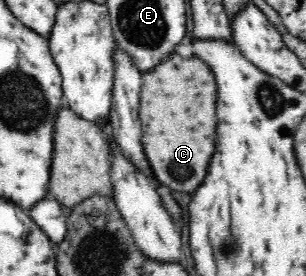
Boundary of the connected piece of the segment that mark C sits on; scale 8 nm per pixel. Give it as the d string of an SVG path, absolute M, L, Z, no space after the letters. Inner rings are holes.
M177 53L155 66L149 74L142 75L141 108L139 118L143 124L145 152L155 178L173 191L195 192L209 172L211 158L217 146L217 86L211 67L201 57L182 58Z

